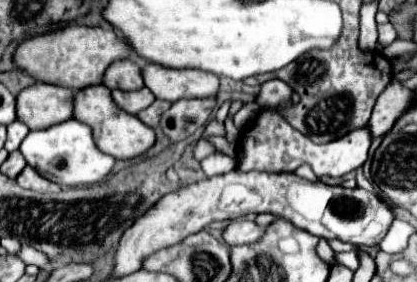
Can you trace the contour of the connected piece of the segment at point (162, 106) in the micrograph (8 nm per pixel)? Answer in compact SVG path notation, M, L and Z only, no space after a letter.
M154 101L148 109L144 109L144 111L138 113L138 119L140 119L142 123L146 123L148 127L156 127L156 125L160 123L160 115L162 115L164 111L168 111L168 107L170 107L168 101Z

